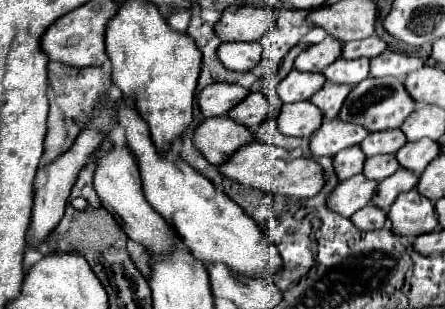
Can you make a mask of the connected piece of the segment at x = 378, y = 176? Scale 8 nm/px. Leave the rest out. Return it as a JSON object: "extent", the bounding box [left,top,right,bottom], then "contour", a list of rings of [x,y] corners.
{"extent":[362,154,400,180],"contour":[[[384,154],[384,156],[372,156],[372,158],[366,158],[364,162],[364,170],[362,174],[370,180],[384,180],[388,176],[392,176],[400,166],[396,164],[396,156],[394,154]]]}

